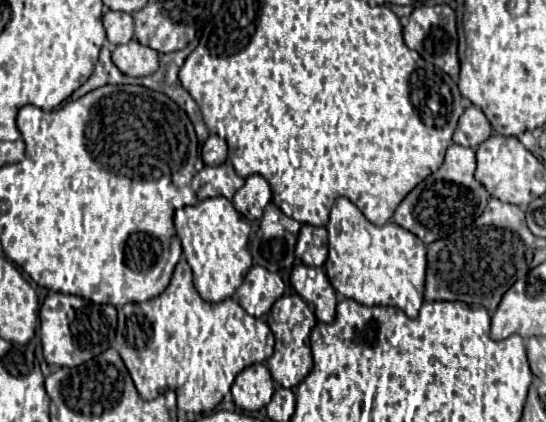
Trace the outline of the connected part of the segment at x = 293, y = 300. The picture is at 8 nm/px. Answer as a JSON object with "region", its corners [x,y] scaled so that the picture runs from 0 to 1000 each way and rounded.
{"region":[[[529,697],[529,701],[515,701],[500,720],[500,730],[489,749],[489,768],[504,791],[504,834],[489,853],[489,872],[504,905],[511,905],[522,919],[540,919],[548,905],[555,905],[562,896],[566,877],[573,872],[570,829],[566,829],[566,787],[581,768],[577,744],[573,744],[573,735],[566,735],[566,725],[555,716],[551,701]]]}

